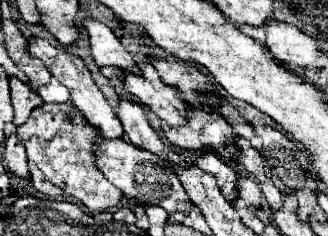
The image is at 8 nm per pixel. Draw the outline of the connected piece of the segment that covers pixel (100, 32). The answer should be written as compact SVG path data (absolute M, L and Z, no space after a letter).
M85 20L83 26L89 34L91 56L97 66L115 66L125 72L129 72L131 66L135 66L131 54L123 48L119 38L105 24L95 20Z

